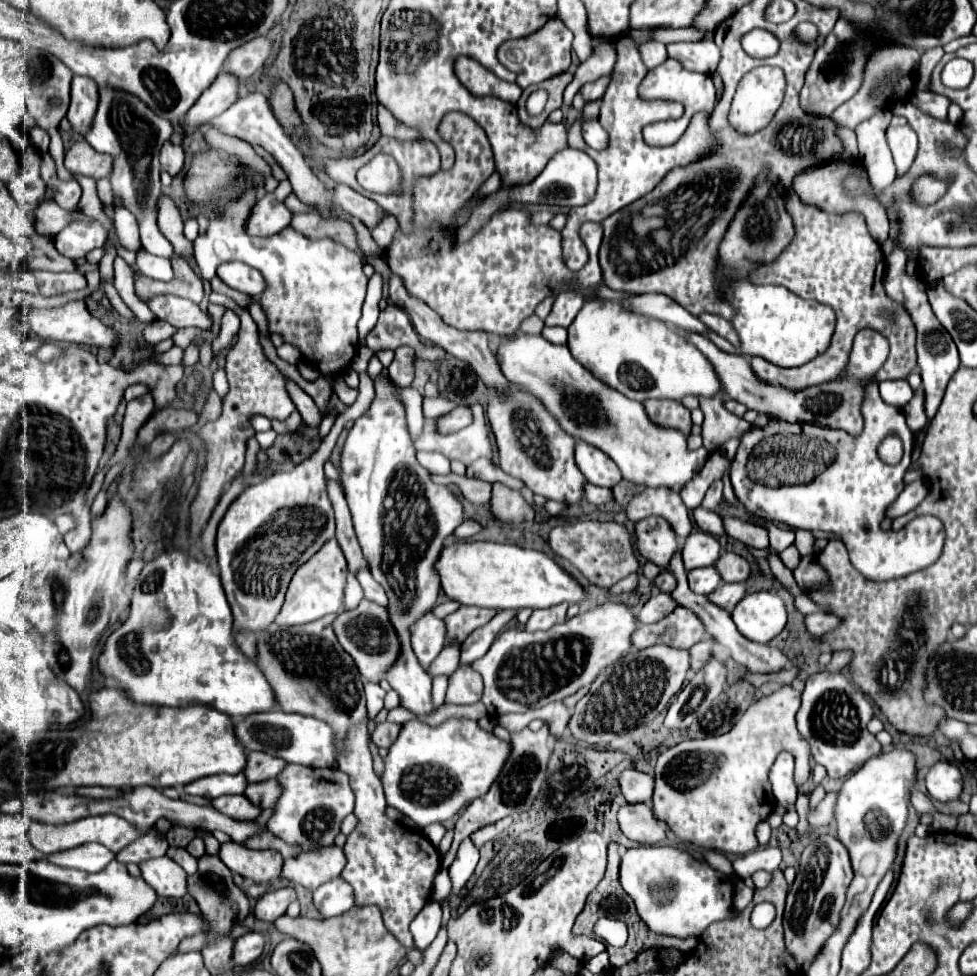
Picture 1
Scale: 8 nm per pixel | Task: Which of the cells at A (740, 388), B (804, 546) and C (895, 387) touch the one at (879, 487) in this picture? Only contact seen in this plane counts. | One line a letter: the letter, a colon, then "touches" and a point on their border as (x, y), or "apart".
A: touches (843, 428)
B: touches (806, 529)
C: touches (887, 401)

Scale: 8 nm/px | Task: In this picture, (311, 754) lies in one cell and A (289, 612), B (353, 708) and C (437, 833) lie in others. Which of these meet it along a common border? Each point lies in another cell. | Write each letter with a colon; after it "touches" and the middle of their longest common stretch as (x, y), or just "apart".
A: apart
B: touches (316, 718)
C: apart

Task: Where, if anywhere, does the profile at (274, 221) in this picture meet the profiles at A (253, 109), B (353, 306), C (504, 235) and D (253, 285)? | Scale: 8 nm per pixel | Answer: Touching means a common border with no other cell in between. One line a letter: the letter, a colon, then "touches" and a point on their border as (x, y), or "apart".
A: touches (290, 184)
B: touches (251, 216)
C: apart
D: apart

